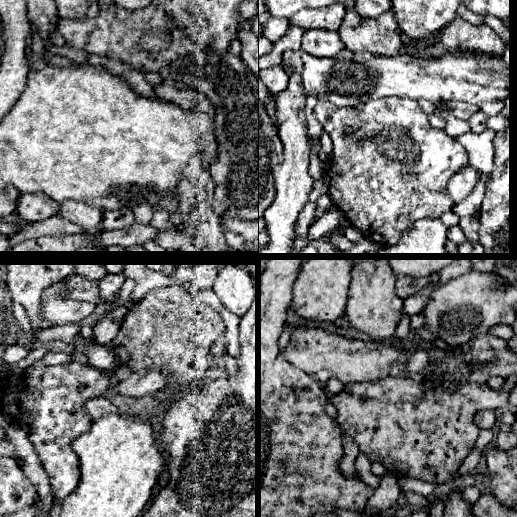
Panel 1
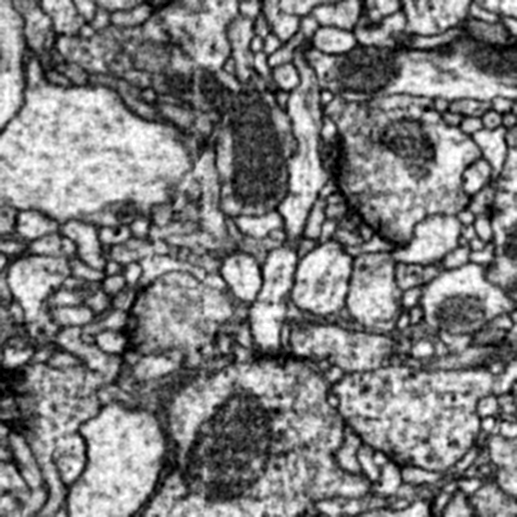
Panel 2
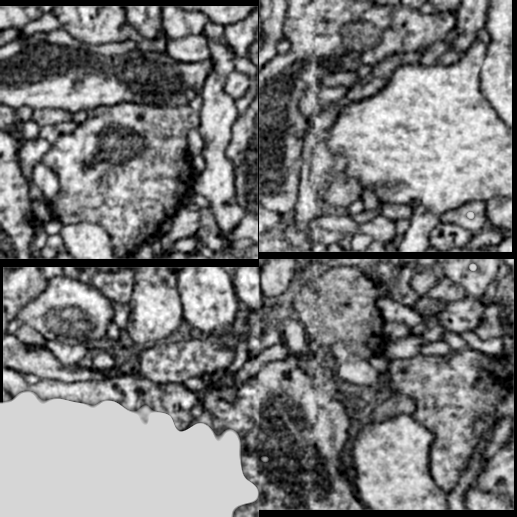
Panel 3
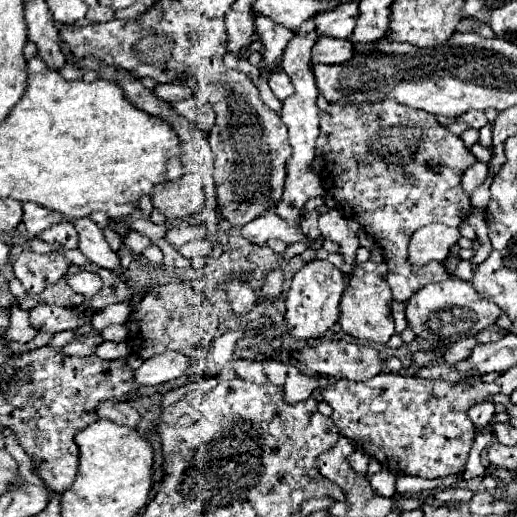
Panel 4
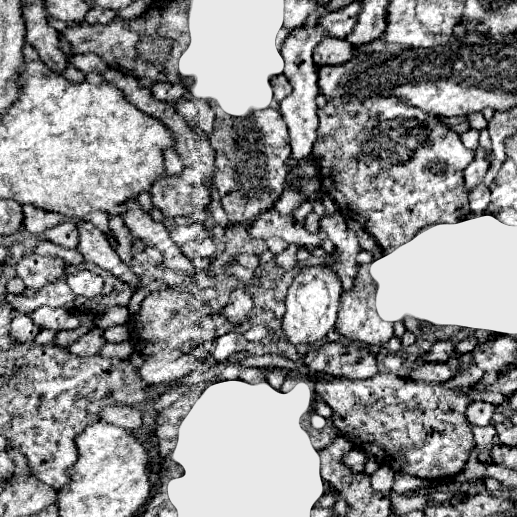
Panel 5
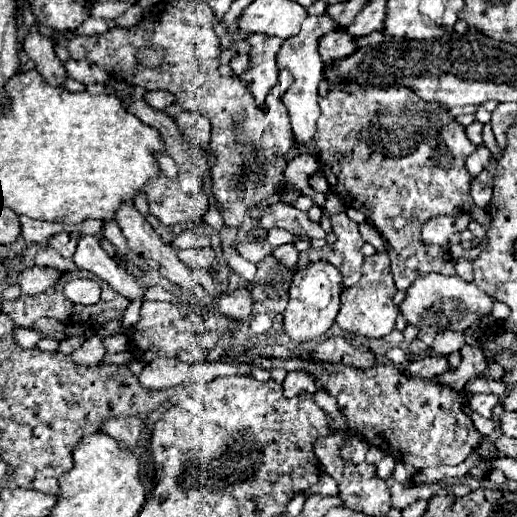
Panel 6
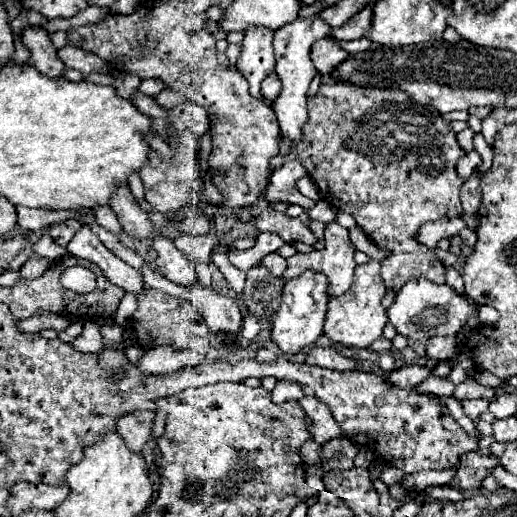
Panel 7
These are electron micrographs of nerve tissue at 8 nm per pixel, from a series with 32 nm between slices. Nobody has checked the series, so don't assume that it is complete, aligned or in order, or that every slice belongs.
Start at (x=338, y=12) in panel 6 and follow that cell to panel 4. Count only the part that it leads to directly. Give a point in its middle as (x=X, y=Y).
(x=340, y=23)

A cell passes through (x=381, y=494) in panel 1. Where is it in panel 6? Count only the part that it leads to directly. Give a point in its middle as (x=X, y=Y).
(x=386, y=466)

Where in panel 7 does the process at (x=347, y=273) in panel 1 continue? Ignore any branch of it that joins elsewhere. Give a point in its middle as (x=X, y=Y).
(x=299, y=324)

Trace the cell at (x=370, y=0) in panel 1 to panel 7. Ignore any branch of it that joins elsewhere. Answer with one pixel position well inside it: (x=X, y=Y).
(x=360, y=24)

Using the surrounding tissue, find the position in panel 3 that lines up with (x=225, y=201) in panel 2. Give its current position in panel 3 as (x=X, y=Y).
(x=293, y=197)

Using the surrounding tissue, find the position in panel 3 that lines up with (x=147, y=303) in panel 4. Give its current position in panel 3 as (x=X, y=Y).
(x=369, y=289)

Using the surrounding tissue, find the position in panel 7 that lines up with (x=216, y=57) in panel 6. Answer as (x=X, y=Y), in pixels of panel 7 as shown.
(x=212, y=45)

